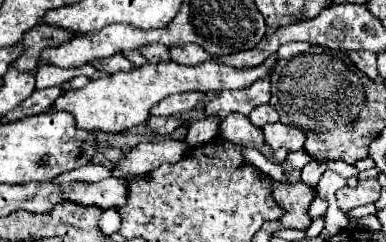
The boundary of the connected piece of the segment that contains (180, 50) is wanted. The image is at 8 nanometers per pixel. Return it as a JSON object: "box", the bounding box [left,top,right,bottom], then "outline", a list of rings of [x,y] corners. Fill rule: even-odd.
{"box":[170,44,210,66],"outline":[[[182,44],[170,48],[170,60],[184,66],[196,66],[198,62],[204,62],[208,58],[210,56],[206,56],[206,52],[202,52],[202,48],[198,48],[196,44]]]}

